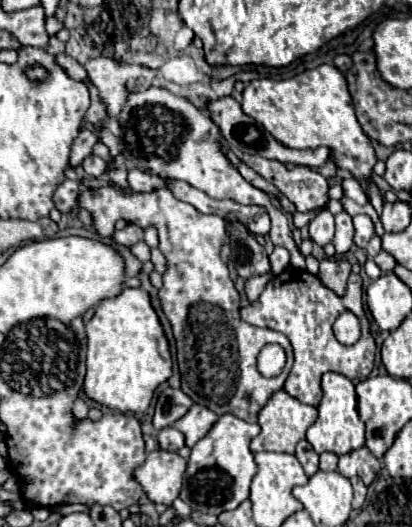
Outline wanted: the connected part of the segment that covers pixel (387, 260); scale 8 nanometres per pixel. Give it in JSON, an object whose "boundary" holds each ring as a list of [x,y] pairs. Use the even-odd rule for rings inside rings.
{"boundary":[[[382,251],[382,253],[378,253],[376,257],[374,257],[374,261],[376,261],[376,265],[384,271],[384,273],[390,273],[394,267],[396,267],[396,261],[394,261],[394,257],[392,255],[388,255],[386,251]]]}

